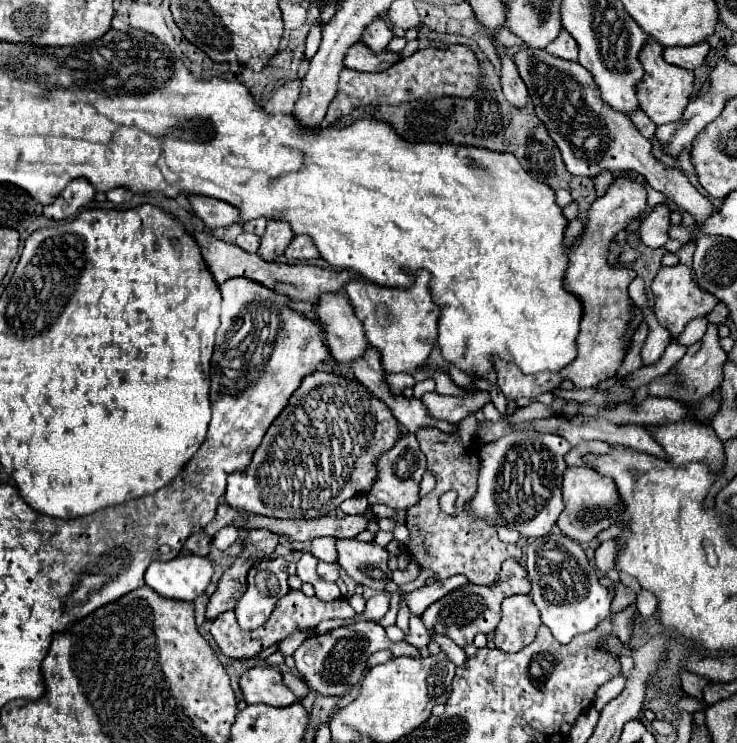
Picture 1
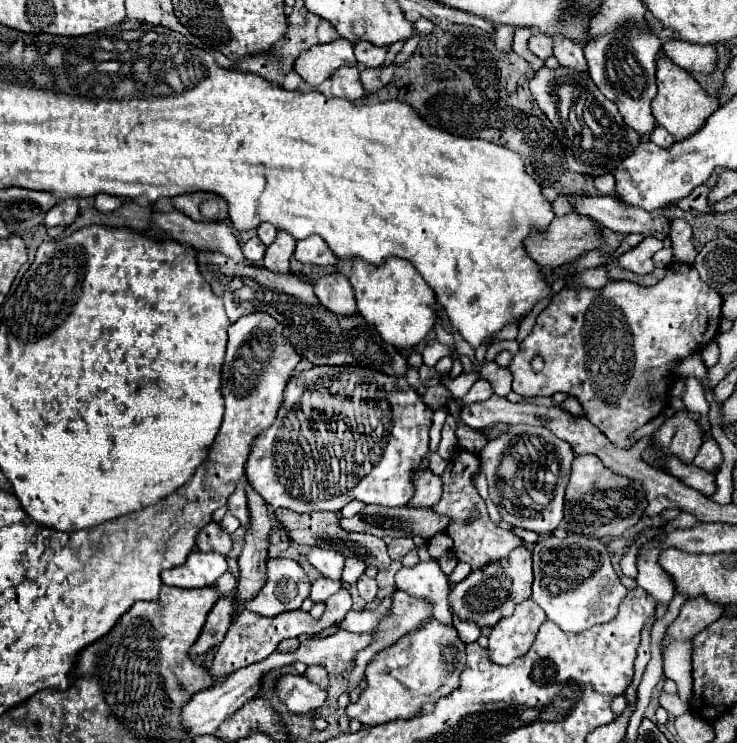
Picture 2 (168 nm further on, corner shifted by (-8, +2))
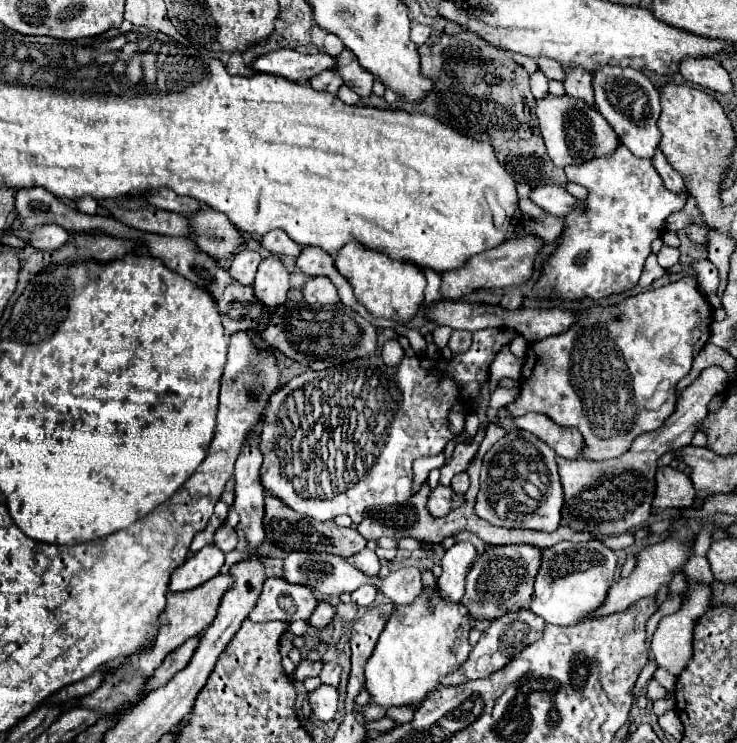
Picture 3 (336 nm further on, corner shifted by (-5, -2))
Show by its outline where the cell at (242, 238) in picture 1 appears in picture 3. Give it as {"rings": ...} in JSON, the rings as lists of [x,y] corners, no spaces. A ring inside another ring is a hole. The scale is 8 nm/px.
{"rings":[[[240,250],[232,264],[230,264],[230,274],[236,282],[244,284],[244,286],[252,286],[254,282],[254,276],[256,276],[256,270],[258,270],[258,264],[260,264],[260,254],[258,252],[252,252],[252,250]]]}

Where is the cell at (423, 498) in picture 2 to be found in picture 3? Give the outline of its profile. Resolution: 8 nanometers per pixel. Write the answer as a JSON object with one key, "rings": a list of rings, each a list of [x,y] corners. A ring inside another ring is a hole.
{"rings":[[[438,486],[428,498],[428,510],[436,518],[446,516],[452,510],[452,488]]]}

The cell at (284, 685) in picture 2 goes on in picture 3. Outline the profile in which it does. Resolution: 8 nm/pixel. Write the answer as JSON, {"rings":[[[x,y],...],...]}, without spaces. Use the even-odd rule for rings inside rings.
{"rings":[[[322,684],[318,690],[308,694],[312,712],[318,716],[318,720],[322,722],[330,722],[336,716],[338,710],[338,690],[332,686]]]}

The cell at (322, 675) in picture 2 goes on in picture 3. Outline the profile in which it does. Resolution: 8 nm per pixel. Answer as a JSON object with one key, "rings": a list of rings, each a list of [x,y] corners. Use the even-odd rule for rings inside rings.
{"rings":[[[326,662],[324,668],[322,668],[322,674],[320,674],[320,680],[322,680],[324,684],[328,684],[328,686],[338,688],[338,684],[340,684],[340,674],[342,674],[340,664],[336,664],[336,662]]]}

